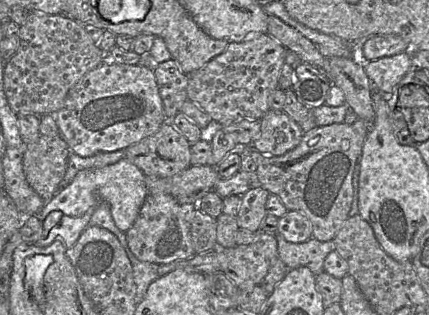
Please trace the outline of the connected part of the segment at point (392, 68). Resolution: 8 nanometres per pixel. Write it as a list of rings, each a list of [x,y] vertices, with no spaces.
[[[409,54],[385,56],[376,60],[370,60],[364,67],[364,71],[372,85],[383,94],[391,94],[407,73],[411,63]]]

